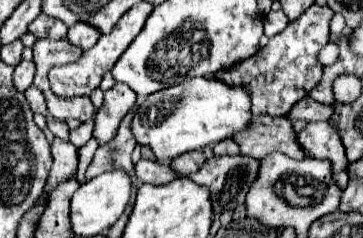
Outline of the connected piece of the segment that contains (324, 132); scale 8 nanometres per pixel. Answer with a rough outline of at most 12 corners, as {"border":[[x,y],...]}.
{"border":[[309,122],[299,144],[313,158],[333,162],[333,172],[347,168],[339,128]]}

